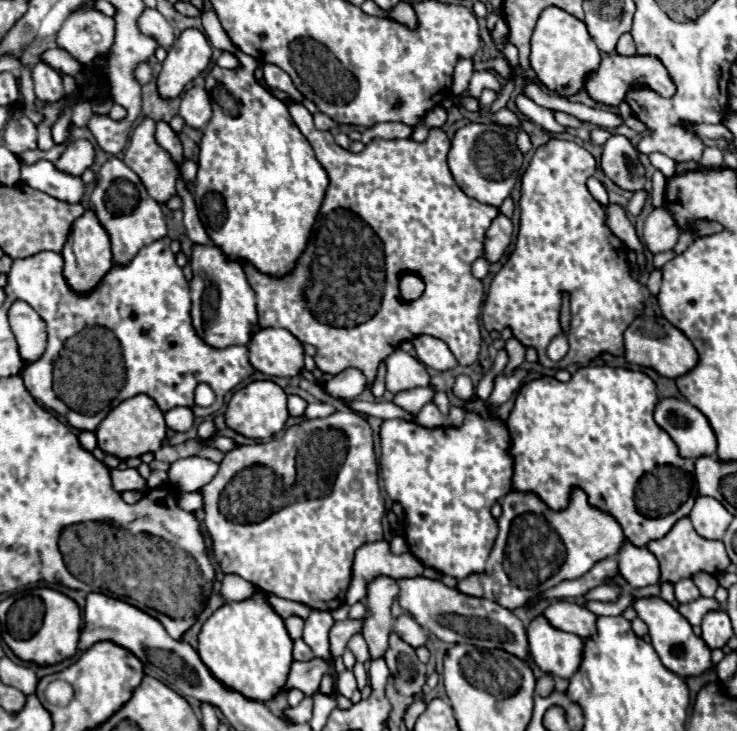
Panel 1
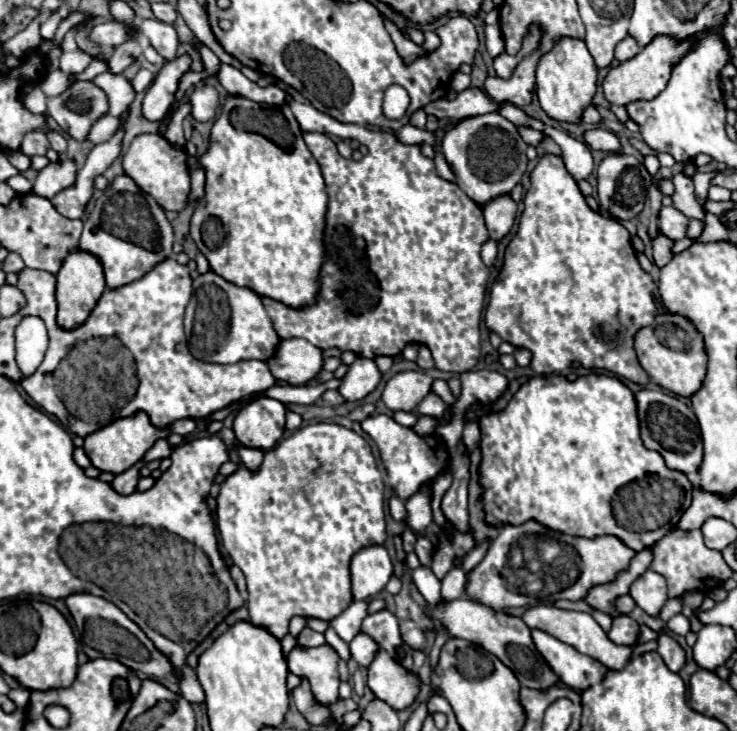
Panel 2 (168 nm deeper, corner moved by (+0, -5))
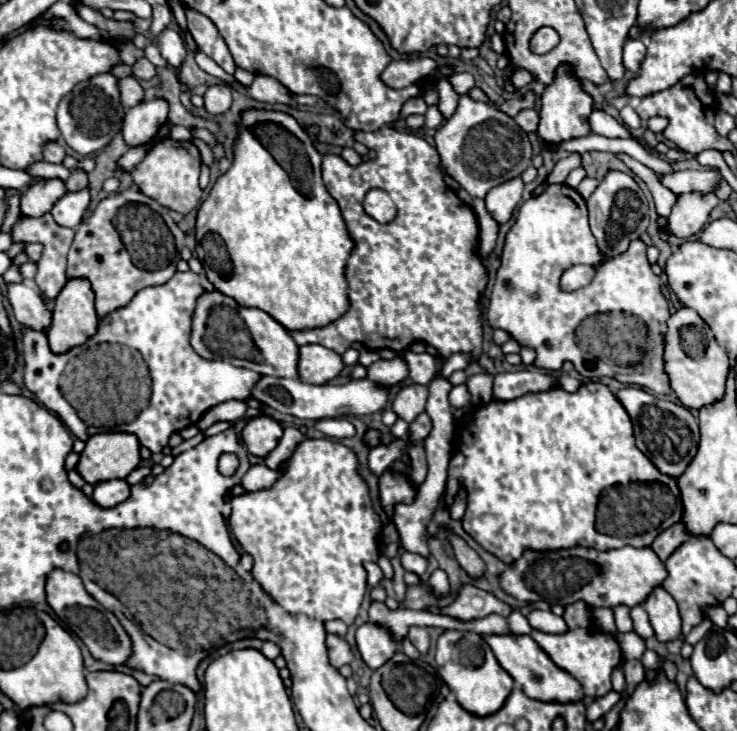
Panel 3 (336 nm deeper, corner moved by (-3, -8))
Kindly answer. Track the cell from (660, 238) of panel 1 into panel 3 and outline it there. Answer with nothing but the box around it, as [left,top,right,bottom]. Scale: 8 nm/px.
[669,193,719,237]

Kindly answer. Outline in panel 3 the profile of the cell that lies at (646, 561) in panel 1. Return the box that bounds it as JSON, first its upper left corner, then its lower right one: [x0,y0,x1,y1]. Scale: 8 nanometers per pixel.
[643,587,681,641]

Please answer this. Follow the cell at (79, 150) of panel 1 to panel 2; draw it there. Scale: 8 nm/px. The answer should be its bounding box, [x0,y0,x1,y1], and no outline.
[32,158,78,200]

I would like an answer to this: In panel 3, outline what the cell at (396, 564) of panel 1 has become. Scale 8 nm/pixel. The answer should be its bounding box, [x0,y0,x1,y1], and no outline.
[363,563,383,587]

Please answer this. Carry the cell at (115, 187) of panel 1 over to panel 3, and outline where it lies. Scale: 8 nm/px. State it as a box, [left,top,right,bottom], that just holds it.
[67,189,185,317]

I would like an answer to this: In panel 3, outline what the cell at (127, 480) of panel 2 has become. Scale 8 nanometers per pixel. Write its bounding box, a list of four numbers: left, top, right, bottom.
[91,479,131,507]

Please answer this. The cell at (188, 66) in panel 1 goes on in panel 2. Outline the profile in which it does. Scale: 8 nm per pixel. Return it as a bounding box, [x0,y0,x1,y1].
[142,56,190,120]

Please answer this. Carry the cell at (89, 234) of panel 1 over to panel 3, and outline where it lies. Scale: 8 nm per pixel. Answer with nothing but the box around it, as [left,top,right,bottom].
[49,277,99,353]

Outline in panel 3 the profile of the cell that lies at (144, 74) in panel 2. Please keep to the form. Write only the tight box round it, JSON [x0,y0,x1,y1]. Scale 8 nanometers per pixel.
[131,57,157,81]

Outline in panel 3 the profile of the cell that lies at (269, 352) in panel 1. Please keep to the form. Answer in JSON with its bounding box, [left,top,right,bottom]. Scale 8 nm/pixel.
[299,345,343,385]

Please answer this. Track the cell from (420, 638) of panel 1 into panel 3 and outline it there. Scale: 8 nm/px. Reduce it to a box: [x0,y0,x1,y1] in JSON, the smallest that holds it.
[407,627,429,655]

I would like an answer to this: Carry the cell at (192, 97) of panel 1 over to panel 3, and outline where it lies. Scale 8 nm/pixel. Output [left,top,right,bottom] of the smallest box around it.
[203,85,231,115]

